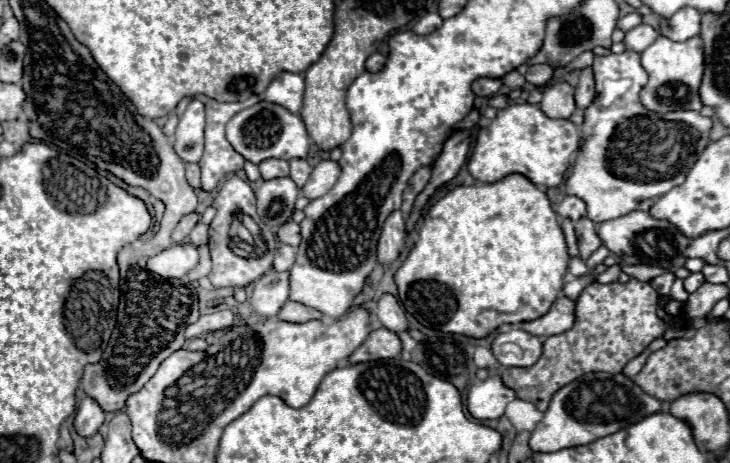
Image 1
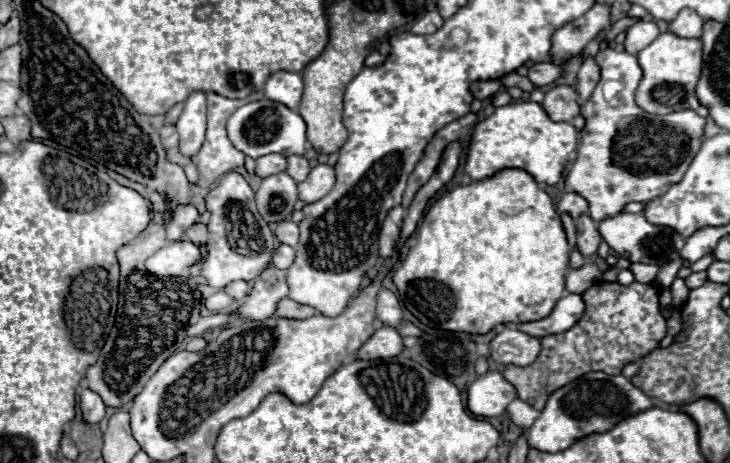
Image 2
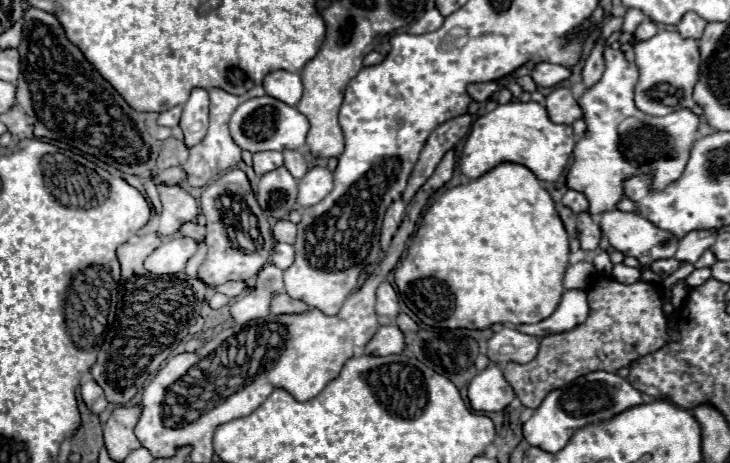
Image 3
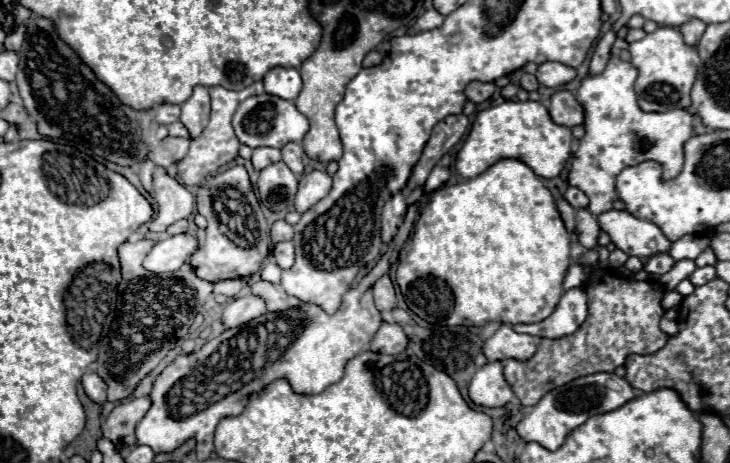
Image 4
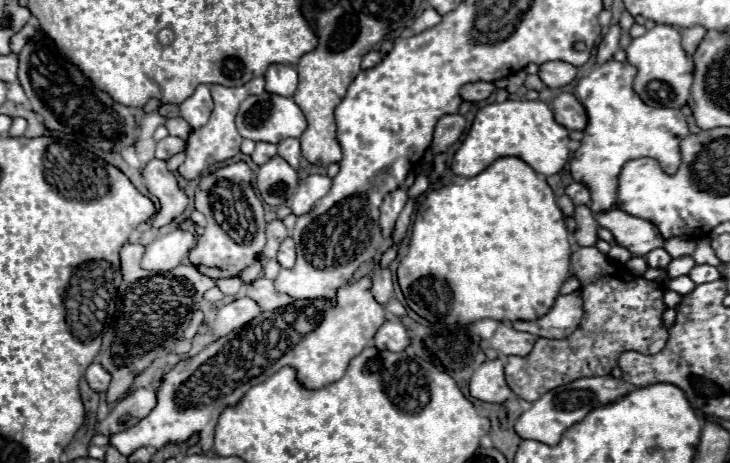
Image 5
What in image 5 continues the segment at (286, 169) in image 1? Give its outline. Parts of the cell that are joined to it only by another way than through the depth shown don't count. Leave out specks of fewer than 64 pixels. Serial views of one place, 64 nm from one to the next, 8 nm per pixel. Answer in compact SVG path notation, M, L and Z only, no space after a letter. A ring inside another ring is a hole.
M256 144L254 152L252 152L252 162L258 164L258 166L262 166L262 164L266 164L270 158L274 158L276 154L278 154L278 150L276 150L274 144Z

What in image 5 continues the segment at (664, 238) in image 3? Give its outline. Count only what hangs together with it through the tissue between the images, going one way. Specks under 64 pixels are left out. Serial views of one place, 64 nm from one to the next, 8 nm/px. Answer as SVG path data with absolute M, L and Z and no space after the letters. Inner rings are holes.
M620 208L600 212L596 214L596 220L602 228L608 228L614 234L616 244L630 250L630 254L646 256L648 252L664 246L664 238L652 222L630 216Z

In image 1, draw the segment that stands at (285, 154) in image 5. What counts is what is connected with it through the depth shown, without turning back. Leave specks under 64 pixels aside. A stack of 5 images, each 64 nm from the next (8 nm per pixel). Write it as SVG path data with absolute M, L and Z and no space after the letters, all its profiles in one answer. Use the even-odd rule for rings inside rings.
M292 160L290 162L290 178L296 182L298 188L302 188L306 184L310 174L312 174L312 168L306 160Z

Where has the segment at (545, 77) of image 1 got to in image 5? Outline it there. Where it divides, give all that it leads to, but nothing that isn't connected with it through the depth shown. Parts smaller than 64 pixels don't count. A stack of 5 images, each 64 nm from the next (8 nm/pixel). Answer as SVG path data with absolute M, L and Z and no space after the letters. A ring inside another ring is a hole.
M546 62L538 70L540 80L550 88L562 88L576 78L576 68L566 62Z

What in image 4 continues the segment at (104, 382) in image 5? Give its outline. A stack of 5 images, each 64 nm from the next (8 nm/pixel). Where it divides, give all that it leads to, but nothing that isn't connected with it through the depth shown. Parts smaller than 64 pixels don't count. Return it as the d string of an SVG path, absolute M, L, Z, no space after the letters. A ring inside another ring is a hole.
M94 372L92 374L84 374L82 376L82 386L84 386L86 396L92 402L96 402L98 406L106 402L106 388L104 388L104 382L100 380L100 376L96 376Z

